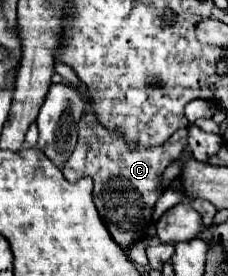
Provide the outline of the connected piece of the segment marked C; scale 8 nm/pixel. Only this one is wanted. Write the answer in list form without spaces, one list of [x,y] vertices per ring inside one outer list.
[[[86,113],[78,125],[78,145],[64,165],[62,173],[72,183],[82,177],[94,179],[94,203],[96,209],[108,227],[112,239],[126,249],[146,231],[152,221],[152,211],[156,201],[160,199],[160,175],[162,171],[174,163],[182,151],[186,149],[186,129],[176,131],[164,145],[154,149],[130,149],[122,143],[122,137],[114,131],[106,131],[98,125],[92,113]]]

